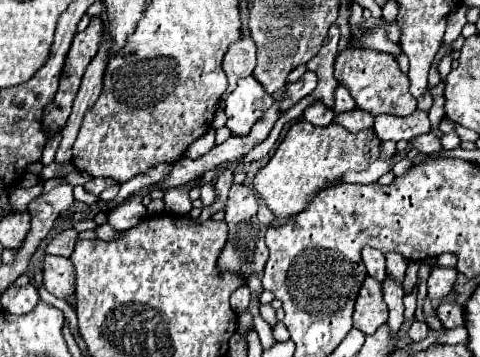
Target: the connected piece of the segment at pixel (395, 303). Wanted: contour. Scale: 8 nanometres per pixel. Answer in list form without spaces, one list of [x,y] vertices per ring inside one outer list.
[[[389,275],[385,277],[385,281],[381,283],[383,285],[383,301],[387,303],[387,309],[389,309],[389,327],[391,331],[399,331],[401,325],[403,325],[403,285],[401,281],[395,281],[391,279]]]

